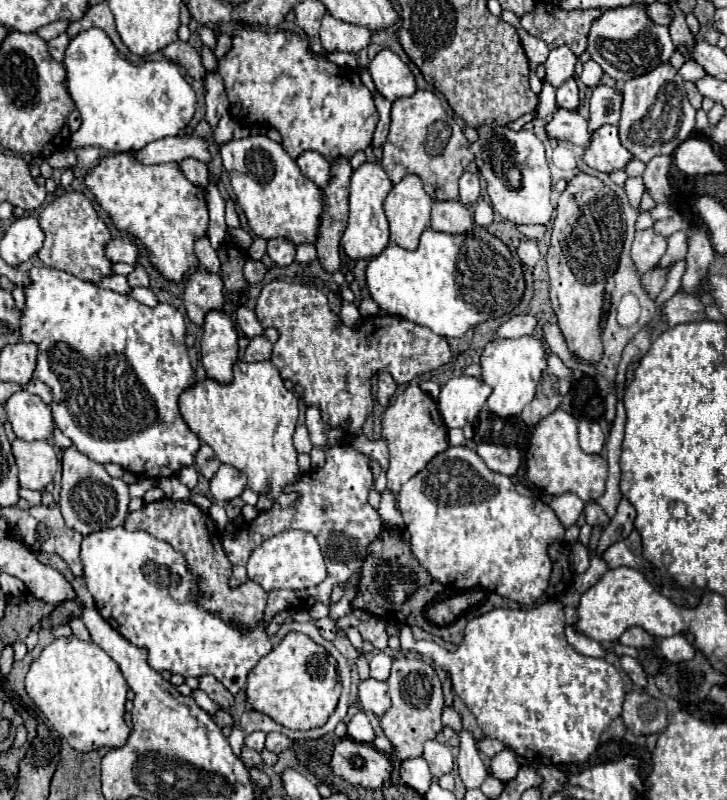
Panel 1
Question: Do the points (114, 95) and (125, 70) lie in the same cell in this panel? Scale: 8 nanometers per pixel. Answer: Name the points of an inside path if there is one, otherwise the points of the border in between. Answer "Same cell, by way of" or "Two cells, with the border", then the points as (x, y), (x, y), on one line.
Same cell, by way of (124, 83)

